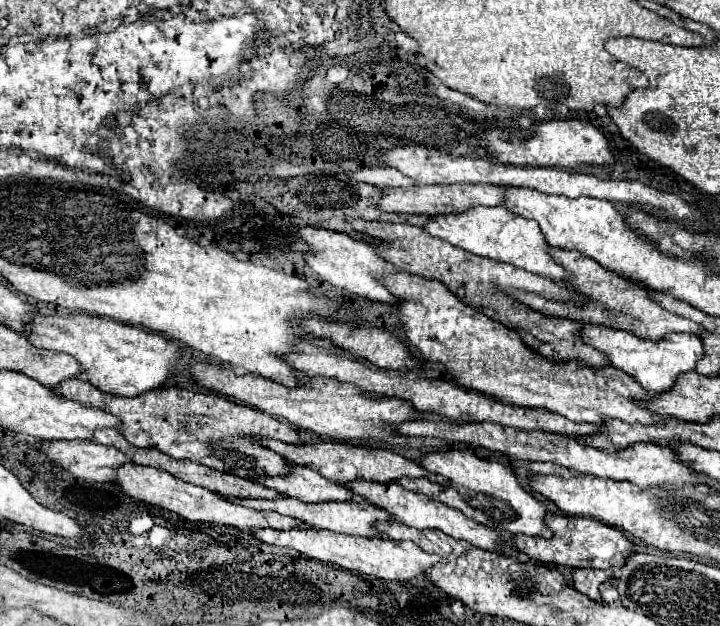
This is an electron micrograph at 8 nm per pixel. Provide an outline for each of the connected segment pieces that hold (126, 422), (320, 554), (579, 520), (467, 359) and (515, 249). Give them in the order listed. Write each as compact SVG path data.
M75 377L61 381L61 385L53 389L53 393L67 401L97 407L97 409L103 409L105 413L113 413L121 421L117 431L135 447L153 447L173 459L189 459L223 473L233 473L237 477L253 477L253 475L277 477L289 471L285 459L261 447L259 439L303 443L297 431L291 429L289 423L277 421L275 417L255 407L235 403L215 393L171 387L171 389L147 391L137 397L119 397L119 395L103 393L91 387L87 381L81 381Z
M251 529L251 535L267 545L291 547L291 549L297 549L299 553L305 553L319 561L335 563L349 571L373 575L379 579L393 579L393 581L409 581L409 579L425 573L431 565L435 565L439 561L437 555L425 553L411 541L393 541L387 537L353 537L353 535L341 535L341 533L317 531L317 529L289 529L289 531Z
M551 515L545 517L547 529L553 531L551 539L543 537L529 537L529 535L513 535L513 549L519 553L525 553L527 557L541 561L541 563L553 563L553 565L565 565L565 567L591 567L591 569L613 569L623 567L627 557L633 553L631 541L613 527L607 527L605 523L591 519L591 517L569 517L569 515Z
M393 269L379 277L379 281L383 281L387 291L399 297L399 319L405 327L407 341L425 361L443 365L453 373L455 383L467 389L493 395L511 405L543 407L577 423L603 425L603 417L621 419L625 423L661 421L661 415L651 413L641 403L651 399L651 393L611 365L593 369L577 361L545 361L539 353L527 349L515 331L461 303L461 299L439 281Z
M475 207L467 209L467 213L453 213L453 215L435 215L431 217L423 229L433 237L439 237L451 245L457 245L473 255L497 259L503 263L511 263L535 275L543 275L553 281L569 279L569 273L557 265L547 253L547 241L539 225L531 219L519 217L517 213L507 211L505 207Z

